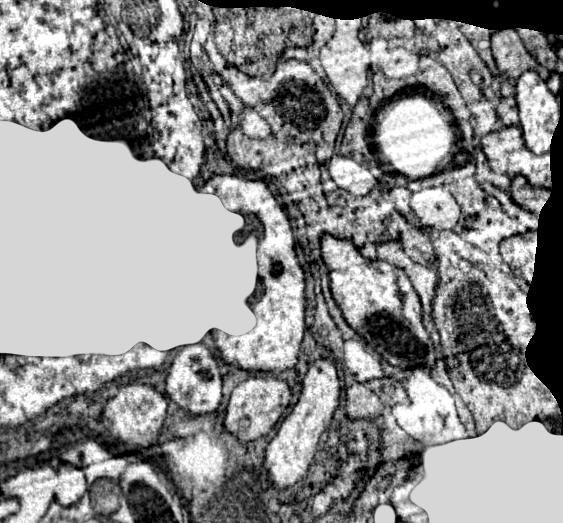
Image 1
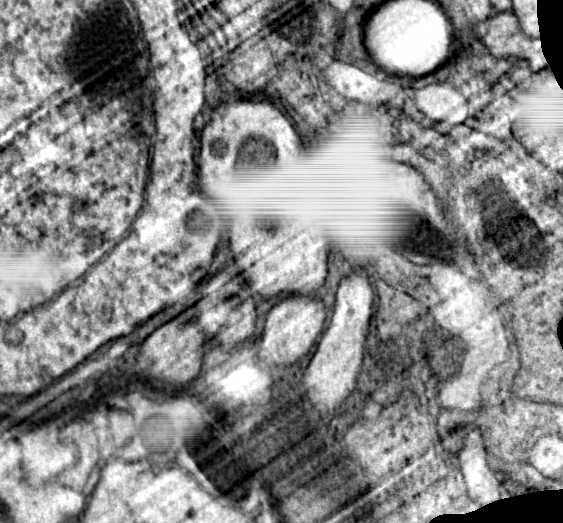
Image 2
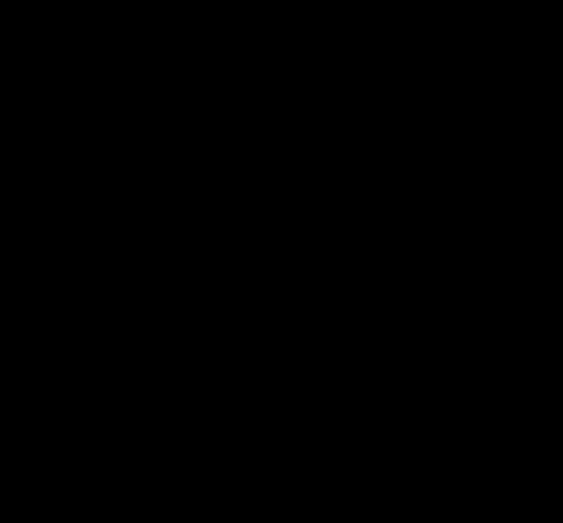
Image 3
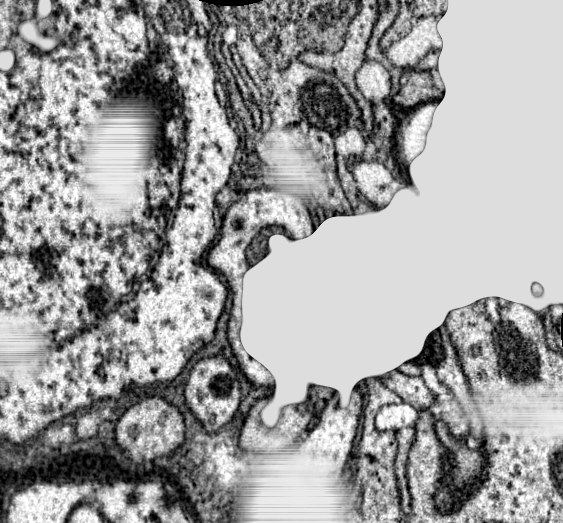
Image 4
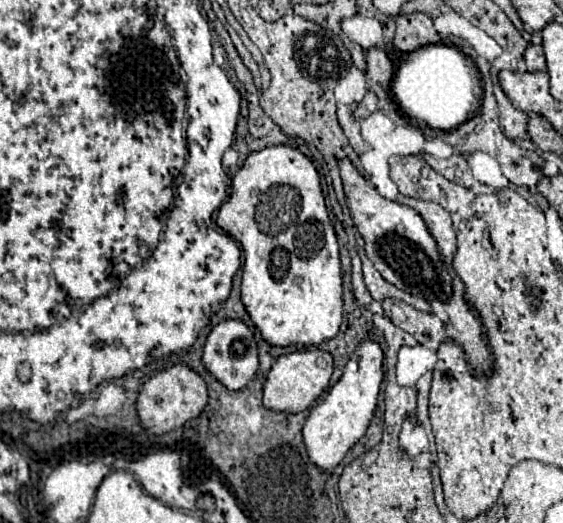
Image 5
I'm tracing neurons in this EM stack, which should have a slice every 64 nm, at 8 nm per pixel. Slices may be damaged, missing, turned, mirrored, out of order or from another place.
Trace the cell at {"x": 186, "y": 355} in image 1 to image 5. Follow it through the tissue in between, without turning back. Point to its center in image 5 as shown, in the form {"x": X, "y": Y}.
{"x": 231, "y": 352}

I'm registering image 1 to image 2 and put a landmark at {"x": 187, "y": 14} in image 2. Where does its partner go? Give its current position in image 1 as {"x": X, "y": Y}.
{"x": 194, "y": 84}

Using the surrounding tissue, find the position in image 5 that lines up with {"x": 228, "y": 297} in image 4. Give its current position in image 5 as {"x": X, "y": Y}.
{"x": 242, "y": 256}

